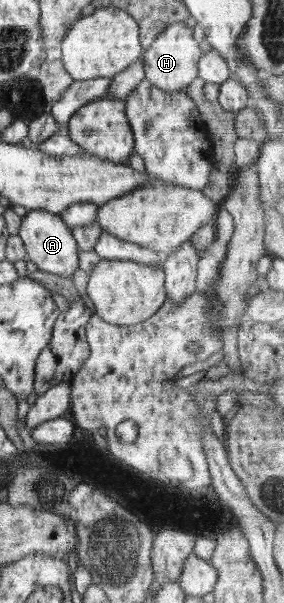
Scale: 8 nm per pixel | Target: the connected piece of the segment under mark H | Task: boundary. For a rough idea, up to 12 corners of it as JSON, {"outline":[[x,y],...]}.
{"outline":[[184,21],[142,53],[145,79],[168,93],[197,77],[202,49]]}

